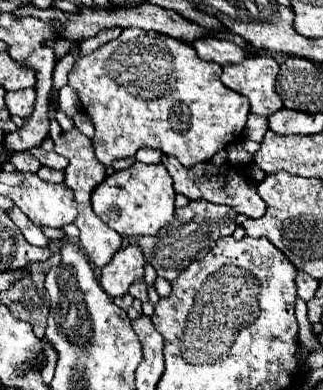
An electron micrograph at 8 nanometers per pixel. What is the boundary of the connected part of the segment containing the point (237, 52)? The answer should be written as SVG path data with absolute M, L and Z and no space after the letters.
M202 37L192 41L192 47L196 49L198 57L204 61L214 61L218 65L226 65L226 63L240 63L242 59L246 59L246 51L242 47L238 47L232 41L224 41L224 39L216 39L216 37Z

